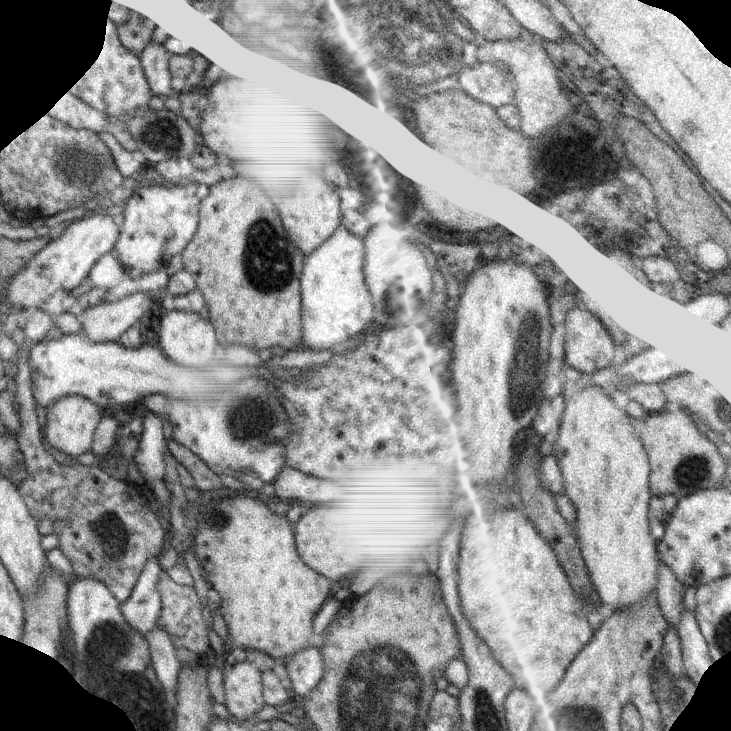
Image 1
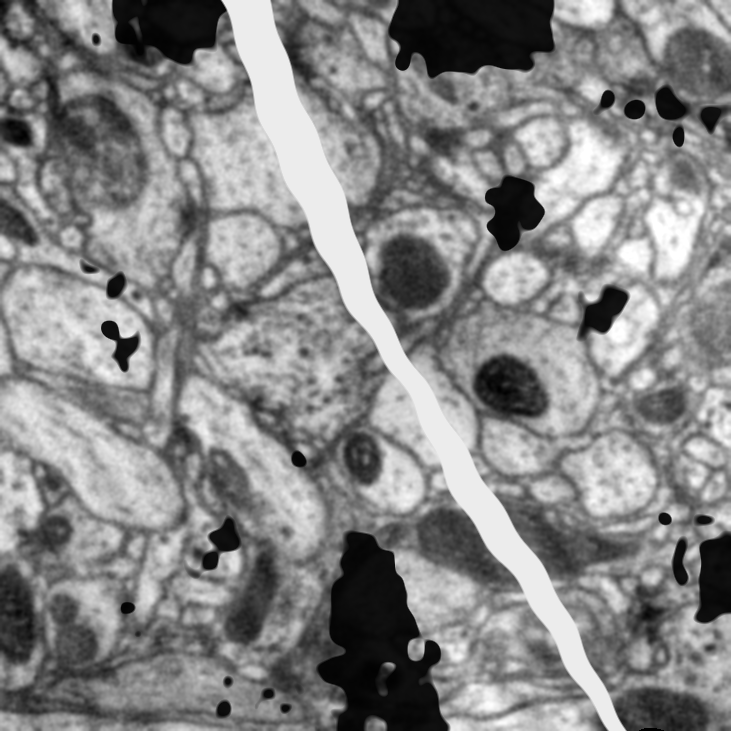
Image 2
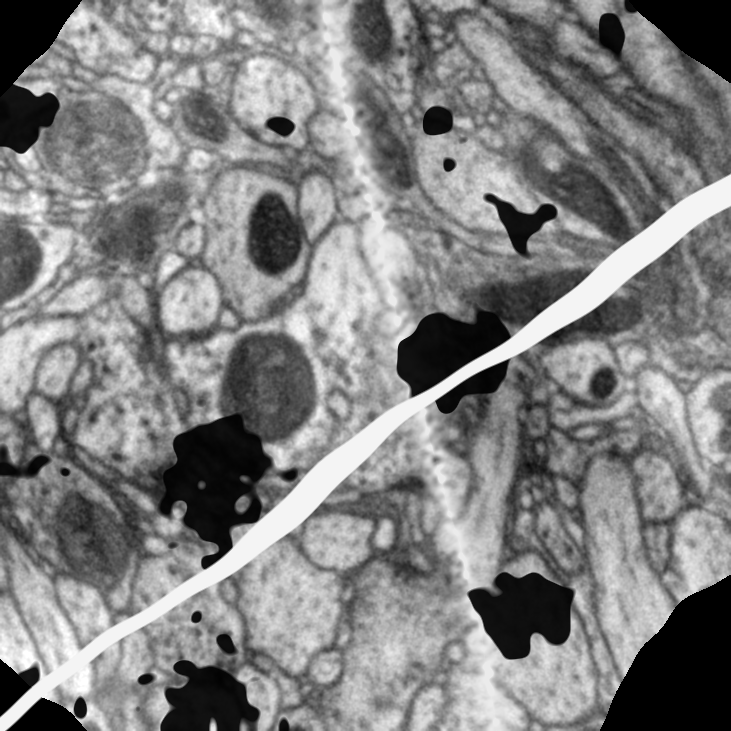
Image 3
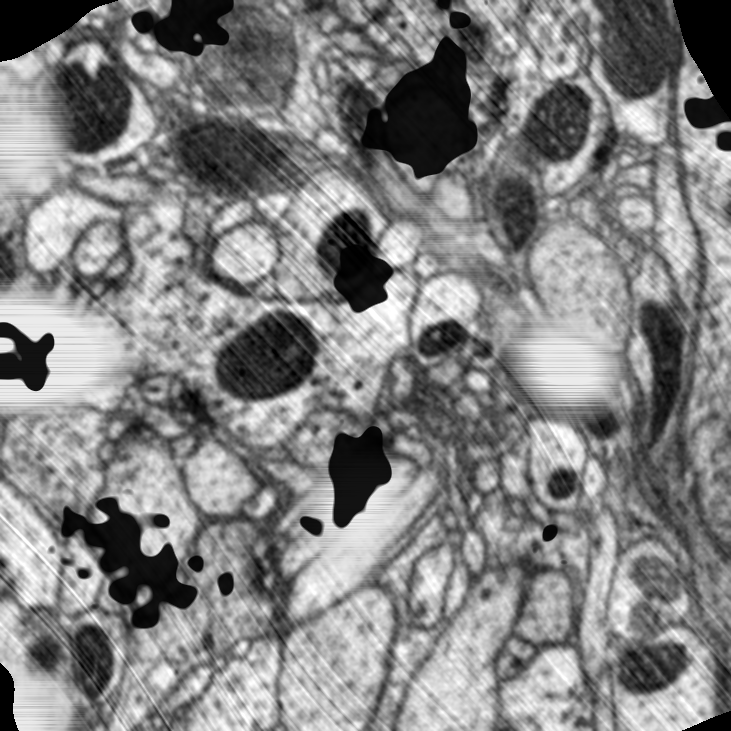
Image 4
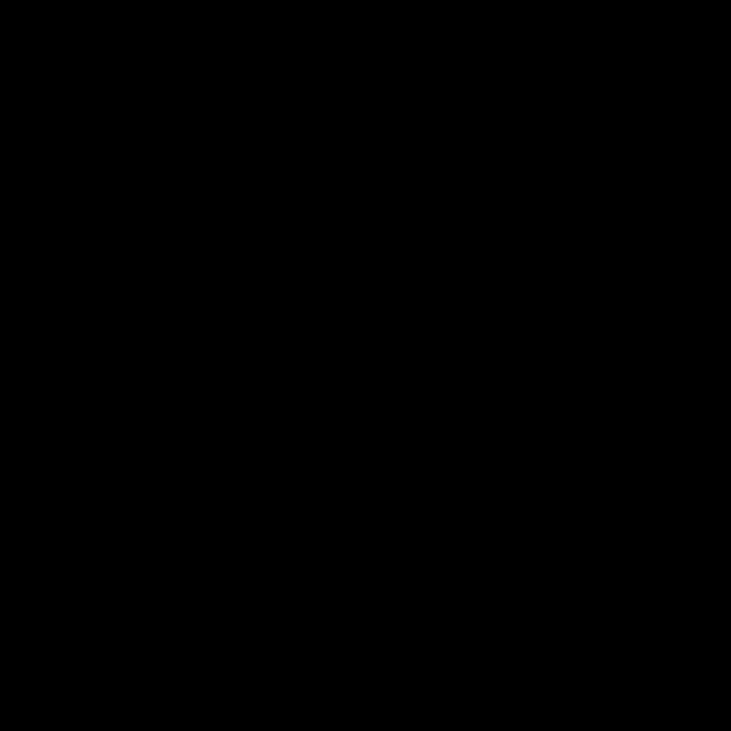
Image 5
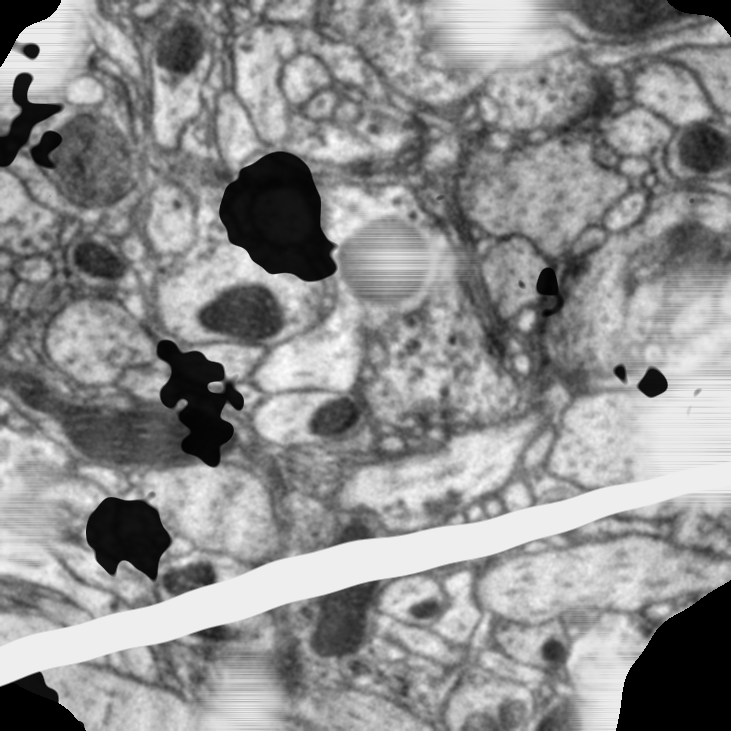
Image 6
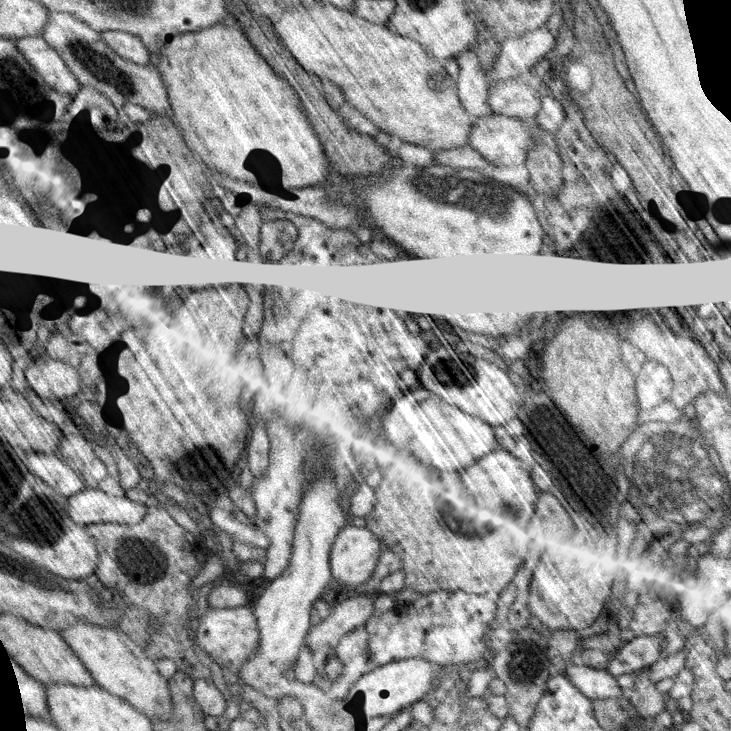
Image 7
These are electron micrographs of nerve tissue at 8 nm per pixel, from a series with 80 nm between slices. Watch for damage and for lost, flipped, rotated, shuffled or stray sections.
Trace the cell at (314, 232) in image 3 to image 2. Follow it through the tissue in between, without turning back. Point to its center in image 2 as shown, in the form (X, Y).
(511, 448)

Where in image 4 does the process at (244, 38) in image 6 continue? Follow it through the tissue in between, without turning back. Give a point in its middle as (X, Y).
(50, 232)

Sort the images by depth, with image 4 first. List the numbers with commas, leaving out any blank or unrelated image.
4, 3, 6, 2, 1, 7

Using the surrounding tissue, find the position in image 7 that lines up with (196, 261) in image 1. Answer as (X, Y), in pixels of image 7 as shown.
(417, 579)

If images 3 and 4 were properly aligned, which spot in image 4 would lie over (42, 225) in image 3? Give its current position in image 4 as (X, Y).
(147, 92)

